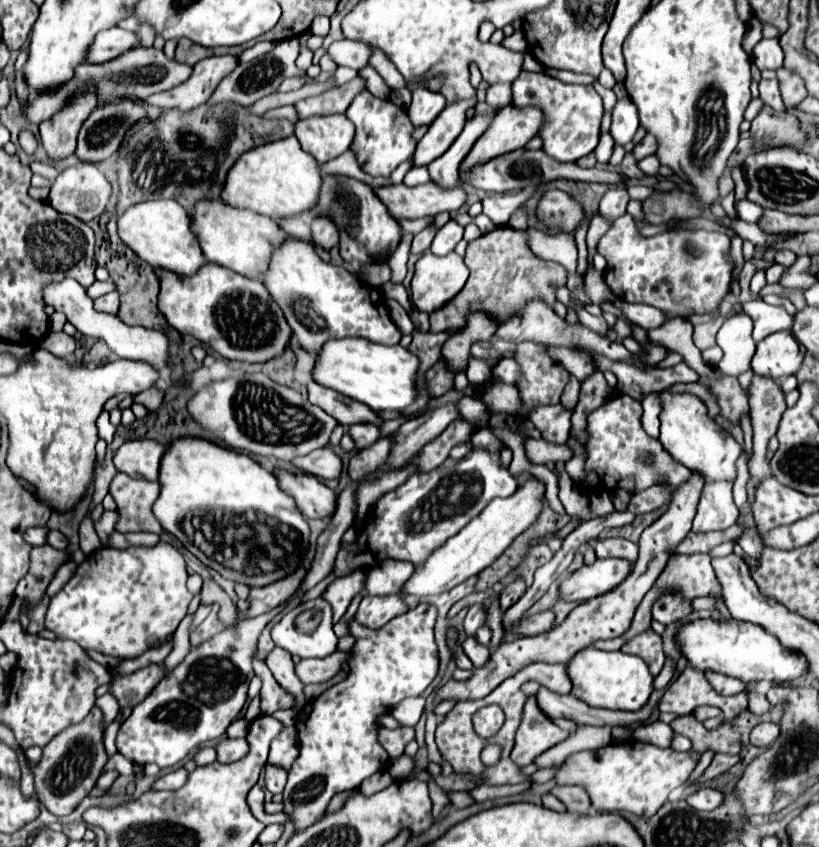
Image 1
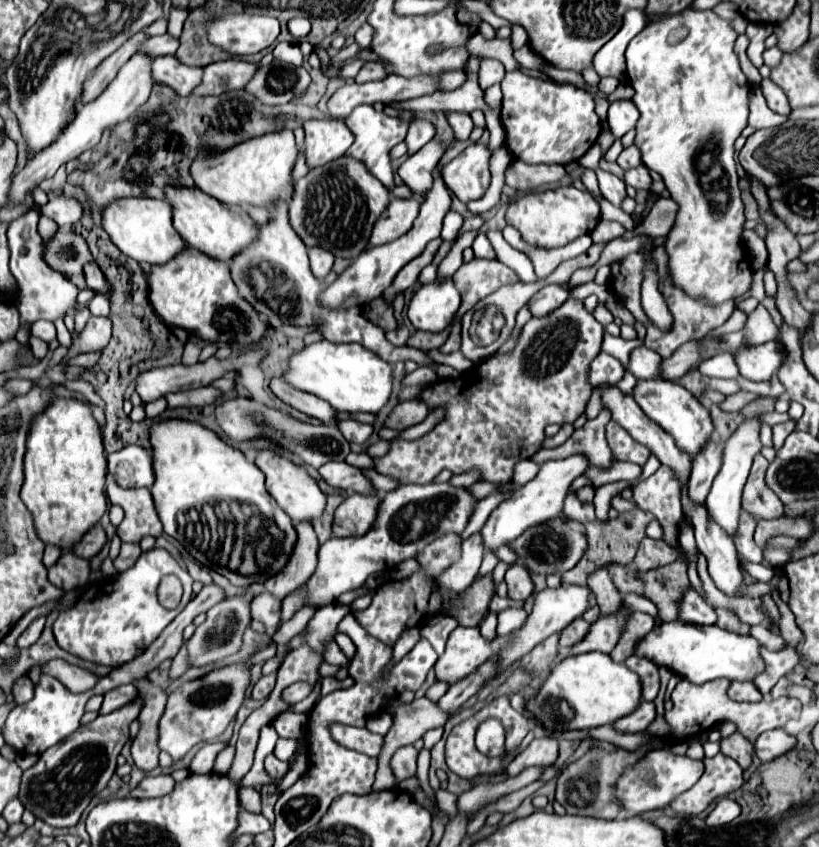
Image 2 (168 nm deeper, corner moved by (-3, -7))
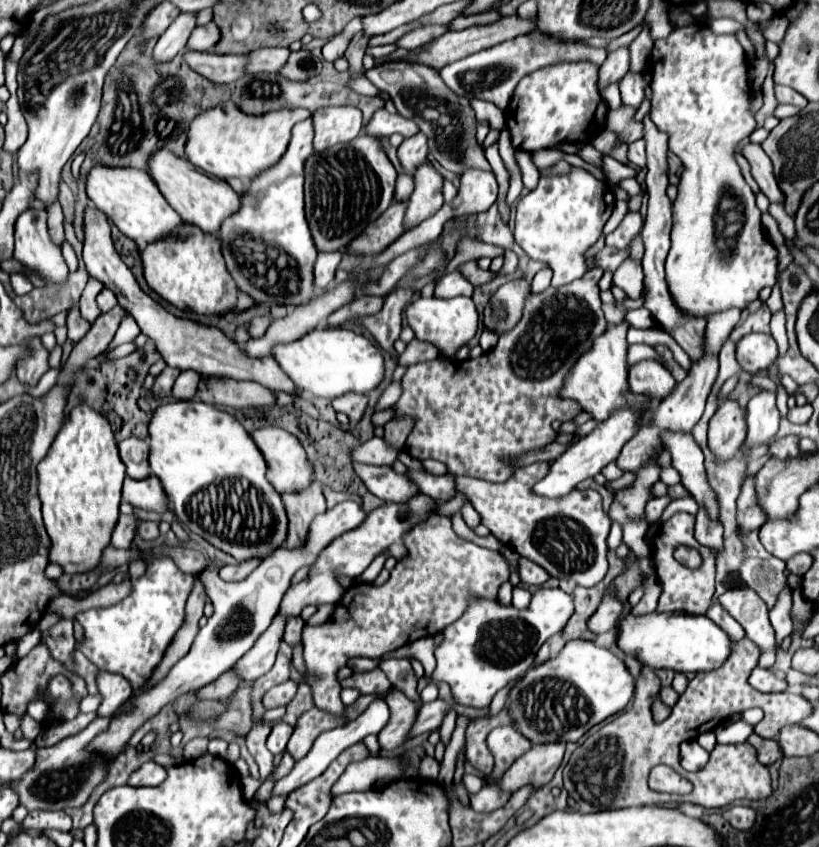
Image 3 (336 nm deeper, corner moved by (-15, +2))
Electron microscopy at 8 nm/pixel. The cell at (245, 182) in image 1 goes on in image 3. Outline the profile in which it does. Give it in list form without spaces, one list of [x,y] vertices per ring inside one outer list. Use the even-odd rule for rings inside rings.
[[[219,103],[219,107],[213,107],[211,111],[205,111],[191,121],[185,155],[195,167],[219,179],[253,179],[257,173],[281,159],[289,145],[293,125],[307,117],[311,117],[311,111],[301,107],[269,111],[267,115],[243,115],[235,103]]]

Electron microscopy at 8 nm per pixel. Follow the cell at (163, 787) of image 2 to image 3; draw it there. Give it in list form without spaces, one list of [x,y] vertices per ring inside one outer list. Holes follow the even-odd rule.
[[[147,761],[129,777],[127,785],[131,785],[131,787],[155,787],[155,785],[163,783],[165,777],[167,777],[165,767],[153,763],[153,761]]]

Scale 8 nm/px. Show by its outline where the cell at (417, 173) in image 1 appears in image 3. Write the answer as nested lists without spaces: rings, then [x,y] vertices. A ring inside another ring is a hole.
[[[401,173],[395,185],[395,201],[407,201],[411,193],[413,193],[413,177]]]

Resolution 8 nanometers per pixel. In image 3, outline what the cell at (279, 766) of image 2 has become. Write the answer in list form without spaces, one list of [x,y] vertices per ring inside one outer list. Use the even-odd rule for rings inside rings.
[[[285,721],[275,723],[273,729],[271,729],[271,735],[267,737],[267,749],[269,749],[273,755],[283,753],[285,747],[287,747],[287,741],[289,741],[289,737],[291,737],[291,733],[293,733],[293,727],[291,727],[289,723],[285,723]]]

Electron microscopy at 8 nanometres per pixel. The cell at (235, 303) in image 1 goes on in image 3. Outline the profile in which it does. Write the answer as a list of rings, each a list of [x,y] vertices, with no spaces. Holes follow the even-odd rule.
[[[181,223],[175,235],[167,235],[167,239],[159,239],[159,243],[149,243],[141,249],[141,259],[147,285],[179,309],[189,309],[199,315],[213,315],[229,311],[229,303],[237,303],[239,289],[225,269],[217,235],[205,233],[195,225]]]

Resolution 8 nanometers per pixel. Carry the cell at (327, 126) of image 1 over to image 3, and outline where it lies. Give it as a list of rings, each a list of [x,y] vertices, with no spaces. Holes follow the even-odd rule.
[[[319,107],[311,115],[315,127],[315,151],[325,151],[337,143],[347,143],[363,133],[363,117],[357,107]]]

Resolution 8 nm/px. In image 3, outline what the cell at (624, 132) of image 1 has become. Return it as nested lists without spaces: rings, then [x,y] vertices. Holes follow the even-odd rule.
[[[629,71],[621,81],[619,81],[619,89],[621,89],[621,97],[625,105],[631,107],[639,107],[643,97],[645,97],[645,81],[643,81],[643,73],[633,73]]]

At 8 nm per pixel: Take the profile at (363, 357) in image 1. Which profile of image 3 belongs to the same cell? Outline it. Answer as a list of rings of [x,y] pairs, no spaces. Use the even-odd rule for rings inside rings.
[[[319,327],[303,335],[303,339],[297,339],[295,343],[275,345],[273,357],[301,391],[307,391],[315,397],[333,399],[349,391],[367,395],[383,379],[383,355],[379,347],[375,347],[363,335],[339,327]]]

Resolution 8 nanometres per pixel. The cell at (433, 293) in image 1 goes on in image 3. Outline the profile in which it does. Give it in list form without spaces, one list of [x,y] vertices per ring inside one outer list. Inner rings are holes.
[[[419,297],[405,309],[405,317],[407,317],[407,325],[415,333],[415,339],[435,345],[439,349],[439,355],[445,359],[453,359],[455,353],[475,337],[479,325],[479,313],[471,297],[453,297],[453,299]]]

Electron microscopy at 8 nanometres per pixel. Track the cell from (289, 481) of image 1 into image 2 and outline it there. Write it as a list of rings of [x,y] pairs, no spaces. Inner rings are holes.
[[[263,450],[257,454],[255,464],[259,466],[259,470],[265,474],[267,478],[267,490],[269,494],[277,500],[277,504],[295,520],[295,522],[313,522],[317,518],[323,516],[325,506],[327,506],[327,496],[319,490],[317,482],[305,472],[305,468],[295,466],[293,462],[285,460],[283,456],[271,452],[271,450]]]

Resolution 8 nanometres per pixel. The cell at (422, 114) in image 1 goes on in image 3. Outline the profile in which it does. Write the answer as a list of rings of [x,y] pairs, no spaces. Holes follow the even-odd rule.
[[[417,133],[413,139],[405,139],[401,147],[397,149],[397,157],[403,165],[403,171],[413,175],[415,169],[425,161],[427,157],[427,137],[423,133]]]

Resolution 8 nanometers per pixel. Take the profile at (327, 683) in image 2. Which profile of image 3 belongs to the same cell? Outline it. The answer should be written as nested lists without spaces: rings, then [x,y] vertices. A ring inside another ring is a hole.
[[[373,669],[369,673],[355,673],[349,679],[341,681],[341,687],[355,687],[361,695],[371,695],[371,693],[385,693],[391,689],[391,683],[387,675],[381,669]]]

